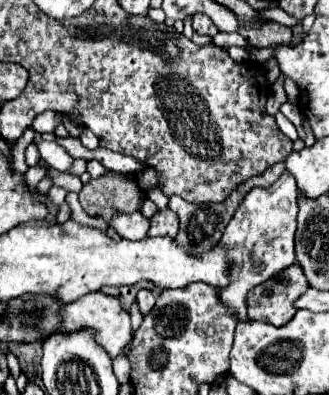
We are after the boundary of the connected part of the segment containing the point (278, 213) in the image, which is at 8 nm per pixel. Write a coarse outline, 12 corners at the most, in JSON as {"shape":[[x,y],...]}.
{"shape":[[296,182],[252,188],[222,234],[220,302],[248,322],[248,292],[294,264]]}

